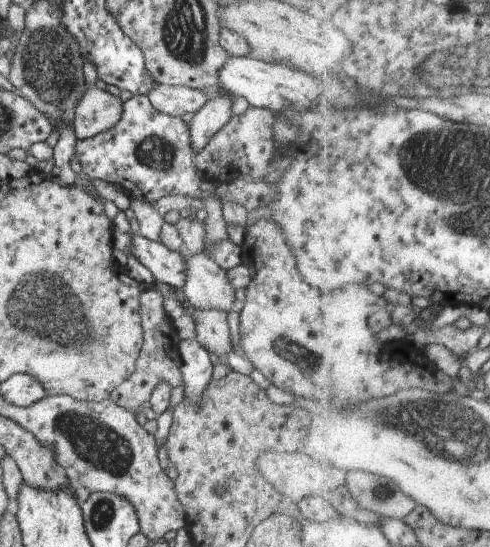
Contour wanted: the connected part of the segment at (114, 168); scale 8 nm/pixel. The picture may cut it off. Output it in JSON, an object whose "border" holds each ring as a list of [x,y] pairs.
{"border":[[[137,94],[137,95],[128,95],[122,97],[121,104],[121,117],[119,121],[111,127],[111,129],[107,129],[107,131],[103,131],[103,133],[98,133],[93,137],[87,139],[76,139],[74,153],[73,156],[76,159],[80,166],[81,172],[83,175],[87,176],[88,179],[99,179],[99,181],[105,181],[107,183],[112,183],[120,186],[131,198],[141,198],[147,203],[154,203],[157,199],[169,195],[182,195],[188,196],[191,198],[200,199],[201,188],[200,183],[201,179],[196,174],[196,169],[193,167],[194,163],[193,157],[194,154],[191,151],[191,139],[189,137],[189,129],[187,129],[187,123],[183,122],[181,117],[171,117],[167,114],[163,114],[158,112],[156,109],[153,109],[150,101],[147,99],[146,95]]]}

